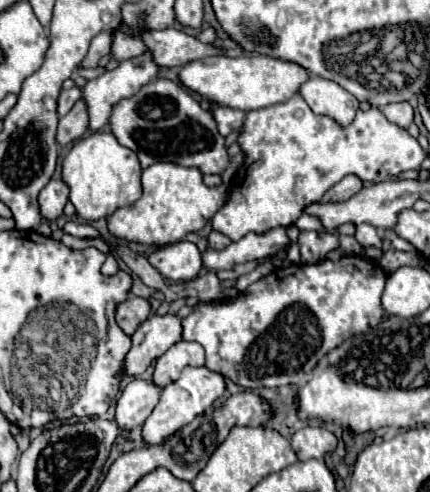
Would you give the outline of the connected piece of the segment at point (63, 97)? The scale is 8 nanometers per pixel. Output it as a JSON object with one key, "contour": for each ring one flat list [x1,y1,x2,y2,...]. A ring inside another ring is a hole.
{"contour":[[73,86,69,90,61,90,61,94,59,94,59,116,65,116,79,98,81,98,81,90,77,86]]}

